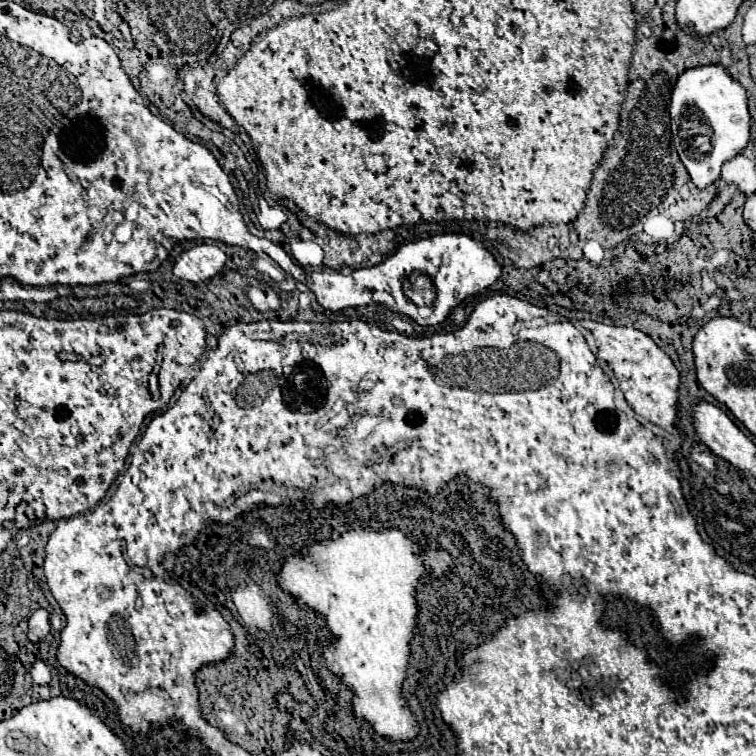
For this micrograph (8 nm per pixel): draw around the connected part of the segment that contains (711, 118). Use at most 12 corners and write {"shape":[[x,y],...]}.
{"shape":[[722,65],[686,69],[670,131],[698,189],[750,139],[744,87]]}

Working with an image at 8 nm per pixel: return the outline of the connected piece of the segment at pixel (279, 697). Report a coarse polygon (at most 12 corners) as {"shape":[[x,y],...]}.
{"shape":[[290,691],[276,693],[280,711],[292,713],[298,703]]}

